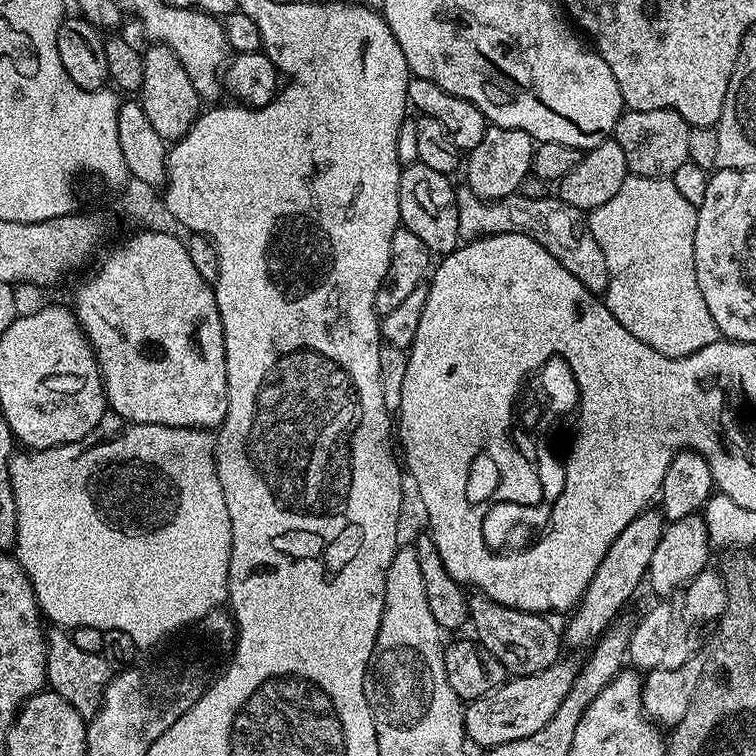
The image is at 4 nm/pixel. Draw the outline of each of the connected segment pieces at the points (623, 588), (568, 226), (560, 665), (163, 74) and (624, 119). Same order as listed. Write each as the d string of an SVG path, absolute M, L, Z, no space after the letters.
M649 506L638 514L638 518L634 518L634 522L630 522L630 526L626 526L626 530L622 530L622 534L618 534L618 538L614 538L610 550L606 550L606 558L598 562L598 570L594 570L594 578L590 578L590 586L586 586L580 603L567 617L568 625L562 628L562 640L567 647L568 644L572 648L591 645L608 631L617 619L615 616L623 610L624 603L639 590L640 584L642 588L645 583L650 558L664 537L665 527L663 511Z
M467 187L456 188L456 205L458 206L458 234L460 240L467 242L477 240L483 236L494 234L526 234L534 238L586 290L603 294L608 290L608 267L606 266L606 254L602 254L602 246L594 242L594 234L588 225L588 217L574 206L562 202L558 198L522 198L518 194L503 196L501 200L483 200L474 193L468 191Z
M567 658L556 661L554 666L546 670L538 670L538 674L529 676L512 676L501 688L486 694L482 698L471 701L464 709L464 734L481 750L497 748L499 744L514 742L522 738L530 738L554 718L554 710L562 706L566 694L574 686L576 677L580 674L579 663Z
M155 42L147 45L142 55L142 86L138 93L138 102L144 107L146 118L150 126L165 142L175 142L185 136L190 126L202 111L202 101L194 90L194 82L190 82L190 74L186 74L186 66L178 62L178 54L170 50L165 44Z
M669 108L625 111L616 123L614 139L618 142L618 146L622 146L622 154L626 154L628 171L631 175L671 178L674 170L678 170L682 162L689 160L689 127L689 124L682 118L682 114Z

